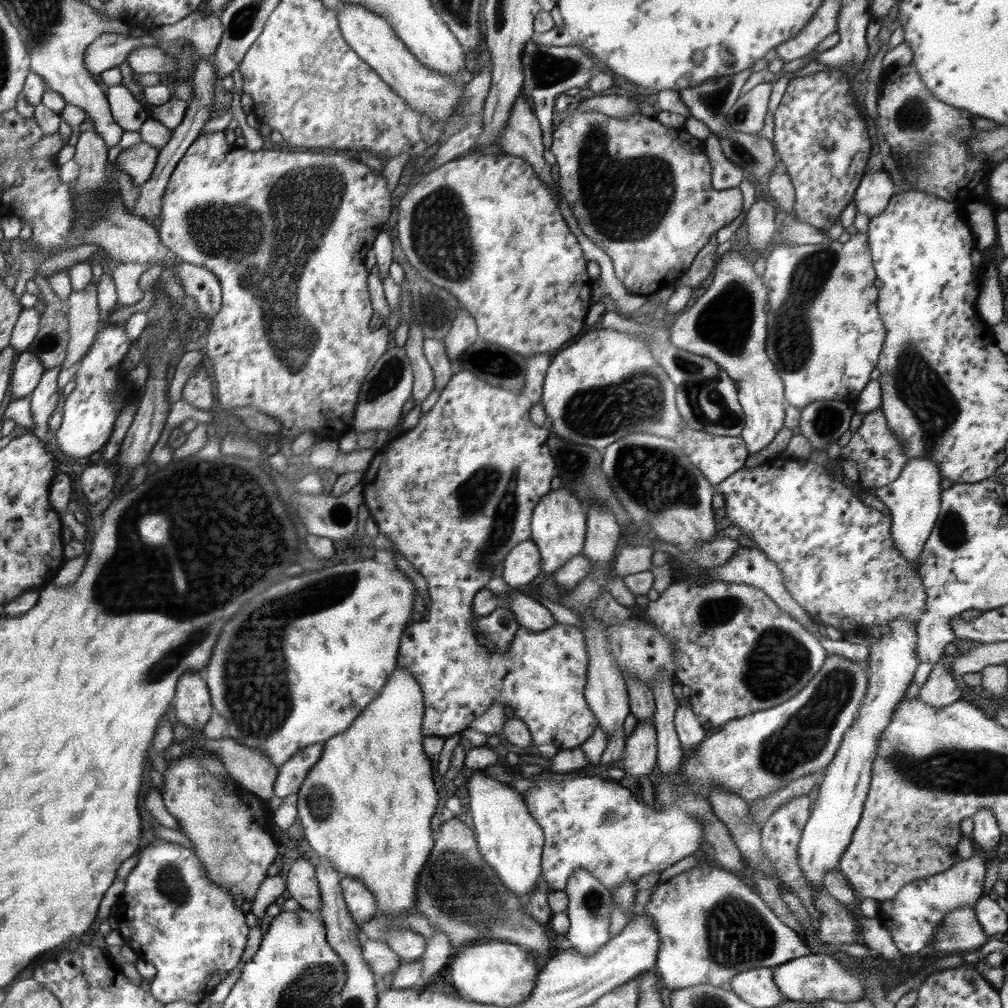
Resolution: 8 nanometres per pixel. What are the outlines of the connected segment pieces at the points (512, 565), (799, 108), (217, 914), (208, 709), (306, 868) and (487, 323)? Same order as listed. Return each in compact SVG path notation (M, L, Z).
M530 538L512 547L499 570L510 589L528 585L542 570L542 558L538 546Z
M830 71L814 72L812 74L806 74L806 76L799 76L797 74L794 78L792 78L792 80L790 80L790 83L788 83L788 87L786 87L786 91L784 91L784 96L782 97L780 104L773 112L774 138L772 142L775 152L780 155L781 166L790 176L790 180L795 188L794 212L796 212L796 216L798 216L798 220L800 222L810 224L810 226L814 226L814 228L816 228L816 230L820 230L820 232L828 232L828 230L830 230L830 224L832 224L832 222L839 222L841 212L848 204L850 204L850 202L853 202L854 191L856 191L856 187L860 184L866 164L871 156L870 151L872 149L872 142L866 128L866 122L864 122L862 114L860 114L857 109L854 100L854 90L850 88L850 81L851 79L847 76L842 77L840 74Z
M156 837L154 841L148 844L140 853L140 860L138 860L138 864L134 866L132 872L130 872L130 876L126 878L124 892L122 892L122 896L120 896L120 900L116 904L118 911L113 918L114 926L119 928L125 944L133 950L137 958L141 958L144 962L152 964L158 971L156 972L156 977L150 984L150 994L152 994L158 1002L162 1002L163 1004L175 1000L185 1000L186 1002L192 1002L197 1005L204 997L209 996L221 980L226 979L230 971L234 970L234 968L242 962L242 954L244 954L246 937L249 932L248 923L246 923L245 919L248 909L238 908L238 906L234 904L233 894L230 893L228 889L224 889L224 887L214 883L208 878L202 866L201 861L197 858L197 855L192 849L186 849L180 844L170 843Z
M184 672L178 678L175 695L174 710L179 724L202 731L215 711L203 673Z
M301 857L290 864L286 874L286 888L291 898L296 900L302 909L318 914L321 910L320 890L315 876L315 867Z
M476 150L465 158L456 158L451 162L444 163L434 170L426 173L418 183L412 185L406 194L398 202L398 242L410 264L426 279L450 291L476 322L480 339L493 342L513 350L515 354L526 358L534 354L549 354L552 359L557 350L563 348L574 336L582 332L586 326L585 318L592 304L592 280L586 272L588 260L584 255L583 248L574 234L570 234L570 228L560 213L559 206L554 202L550 190L540 182L540 178L534 174L530 164L520 158L503 155L499 151L482 152Z

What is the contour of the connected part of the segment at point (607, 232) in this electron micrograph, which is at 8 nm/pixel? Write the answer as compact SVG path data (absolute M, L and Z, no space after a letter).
M590 110L584 113L574 113L568 115L558 124L552 133L552 144L550 152L556 157L558 164L558 180L560 180L560 194L566 200L568 208L572 210L572 216L576 218L580 230L590 239L596 246L606 251L610 257L614 267L614 274L628 290L639 295L652 295L663 286L668 287L674 283L682 273L688 270L693 263L698 251L708 244L710 236L720 230L722 227L730 224L740 213L743 212L742 192L738 187L716 190L711 185L712 166L708 155L704 153L704 142L690 135L683 127L671 129L662 126L654 117L647 117L642 113L628 116L628 118L614 118L606 116L601 112Z

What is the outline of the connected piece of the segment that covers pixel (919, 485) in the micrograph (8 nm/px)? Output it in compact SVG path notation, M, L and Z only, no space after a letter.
M912 458L907 461L900 476L894 482L888 486L874 489L875 496L890 508L890 518L892 518L890 534L894 538L896 550L908 562L916 564L920 560L920 552L934 528L941 507L941 481L942 474L934 460Z

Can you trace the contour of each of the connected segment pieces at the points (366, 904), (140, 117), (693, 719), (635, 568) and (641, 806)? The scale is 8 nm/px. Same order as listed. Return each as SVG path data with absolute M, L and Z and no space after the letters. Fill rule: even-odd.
M343 876L340 880L340 888L342 888L346 909L356 924L361 926L378 915L378 908L372 892L362 882Z
M110 86L106 90L109 106L114 120L122 130L138 131L148 118L142 104L126 86Z
M678 703L674 722L676 734L678 740L680 740L680 744L682 744L683 751L686 754L692 754L692 748L704 740L709 732L698 721L698 716L694 714L694 711L688 704L681 705Z
M622 546L617 548L618 555L613 562L613 571L620 577L650 571L653 567L650 546Z
M543 774L534 778L534 783L530 785L530 788L526 790L526 793L522 793L522 798L526 802L526 808L530 812L530 816L538 822L538 826L544 830L544 845L541 853L541 872L542 877L546 881L546 884L552 888L552 891L565 890L565 885L568 880L576 873L579 869L586 870L598 883L604 884L608 890L614 890L618 888L622 883L634 883L638 881L642 876L651 873L660 873L665 869L672 867L678 861L682 860L688 855L700 850L699 846L703 840L704 826L698 822L698 818L690 816L688 812L684 812L680 806L666 805L664 810L656 810L652 807L647 806L645 803L640 803L636 800L636 797L632 795L630 790L627 788L627 783L620 783L616 780L611 780L606 776L584 776L581 778L572 778L571 780L552 780L549 778L549 774Z

